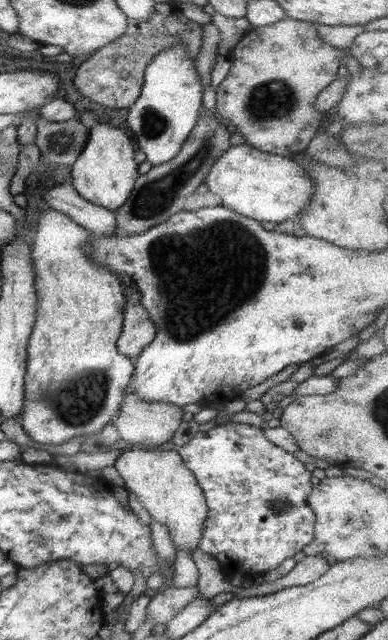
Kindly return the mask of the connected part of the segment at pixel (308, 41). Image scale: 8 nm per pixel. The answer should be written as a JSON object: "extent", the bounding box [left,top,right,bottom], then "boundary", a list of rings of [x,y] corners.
{"extent":[215,16,349,158],"boundary":[[[286,16],[284,19],[271,24],[270,26],[254,26],[250,32],[246,33],[246,36],[242,37],[242,40],[238,41],[238,44],[235,44],[235,47],[230,52],[229,57],[231,67],[229,69],[228,76],[222,80],[222,83],[215,91],[217,95],[216,117],[219,119],[228,120],[229,129],[240,132],[247,145],[253,147],[254,149],[260,150],[261,152],[290,158],[297,153],[305,152],[320,127],[327,123],[328,119],[326,114],[318,112],[316,106],[314,106],[316,103],[316,98],[318,97],[318,94],[326,88],[326,86],[329,86],[331,82],[337,80],[338,77],[336,72],[338,72],[338,68],[344,64],[348,56],[349,54],[346,53],[345,50],[325,41],[322,28],[316,29],[316,25],[312,23],[294,20],[293,18]]]}

